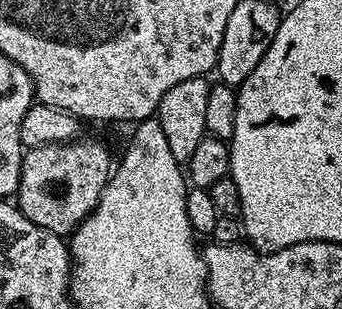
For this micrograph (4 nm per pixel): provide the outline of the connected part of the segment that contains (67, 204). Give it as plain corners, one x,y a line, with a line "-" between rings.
59,141
56,145
42,145
36,149
27,149
21,163
21,179
17,204
23,214
37,227
45,227
49,231
60,235
74,233
75,226
80,225
95,210
99,196
113,172
113,157
107,154
107,149
99,141

